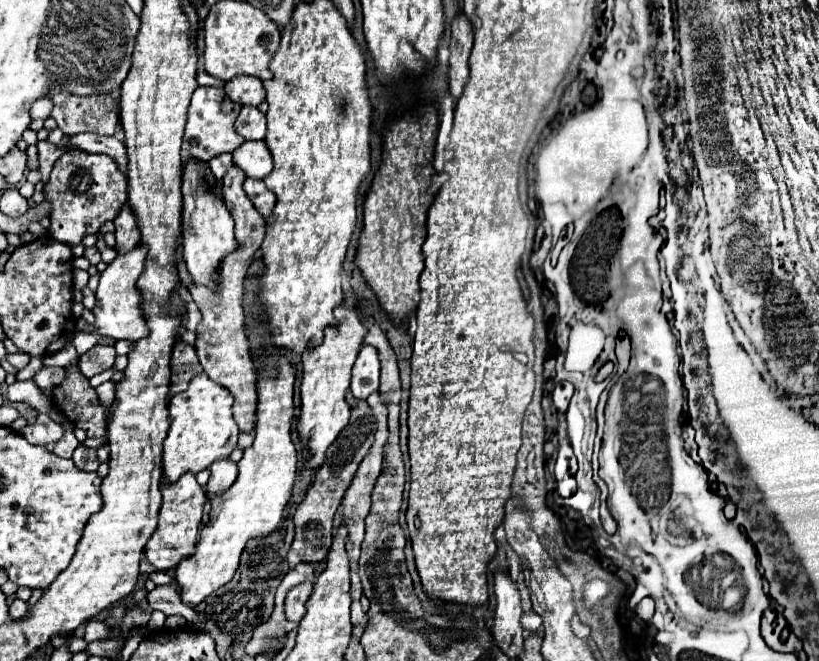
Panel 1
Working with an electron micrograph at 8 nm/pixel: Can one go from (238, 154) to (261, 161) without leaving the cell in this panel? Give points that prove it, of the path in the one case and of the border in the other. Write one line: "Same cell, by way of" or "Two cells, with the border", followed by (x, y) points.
Same cell, by way of (250, 163)

